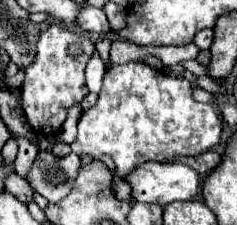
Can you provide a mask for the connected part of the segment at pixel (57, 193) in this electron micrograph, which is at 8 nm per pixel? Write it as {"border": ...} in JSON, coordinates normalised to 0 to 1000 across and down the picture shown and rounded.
{"border":[[[173,671],[122,760],[122,813],[198,893],[241,902],[291,867],[333,742],[333,698],[232,698]]]}

